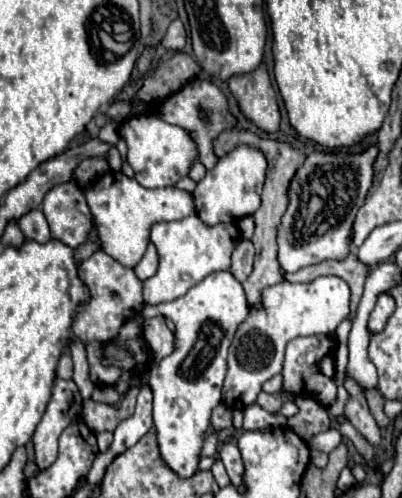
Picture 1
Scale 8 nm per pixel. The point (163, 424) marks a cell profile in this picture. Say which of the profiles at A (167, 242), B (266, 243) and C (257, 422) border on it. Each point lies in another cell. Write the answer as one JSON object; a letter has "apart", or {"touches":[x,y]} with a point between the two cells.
{"A":{"touches":[188,290]},"B":{"touches":[245,296]},"C":"apart"}

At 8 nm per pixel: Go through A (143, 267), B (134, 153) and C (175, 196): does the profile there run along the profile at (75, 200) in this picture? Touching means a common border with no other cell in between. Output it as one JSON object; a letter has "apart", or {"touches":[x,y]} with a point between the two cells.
{"A":"apart","B":"apart","C":{"touches":[89,209]}}

